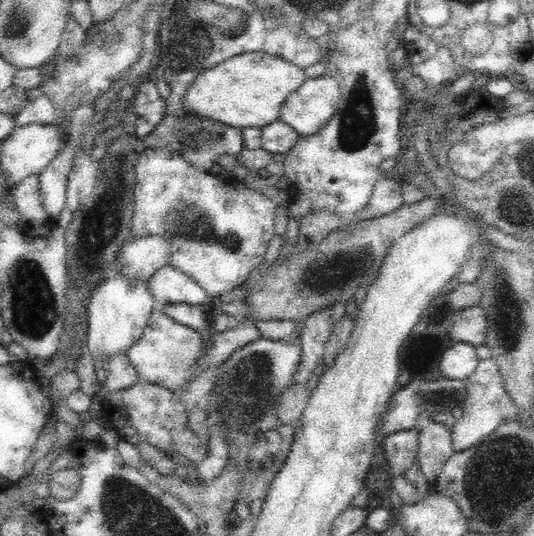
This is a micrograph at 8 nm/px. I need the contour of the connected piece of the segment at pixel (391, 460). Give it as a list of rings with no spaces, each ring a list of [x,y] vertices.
[[[419,427],[400,430],[389,434],[382,440],[383,452],[388,458],[388,468],[392,478],[405,474],[417,458]]]

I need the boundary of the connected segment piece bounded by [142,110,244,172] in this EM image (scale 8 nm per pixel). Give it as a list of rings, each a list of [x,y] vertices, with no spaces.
[[[167,110],[164,120],[142,140],[148,148],[162,147],[178,153],[190,161],[194,167],[206,172],[217,163],[221,154],[234,154],[235,156],[244,148],[242,138],[243,129],[225,126],[207,118],[200,118],[184,110],[184,116],[176,116]]]

